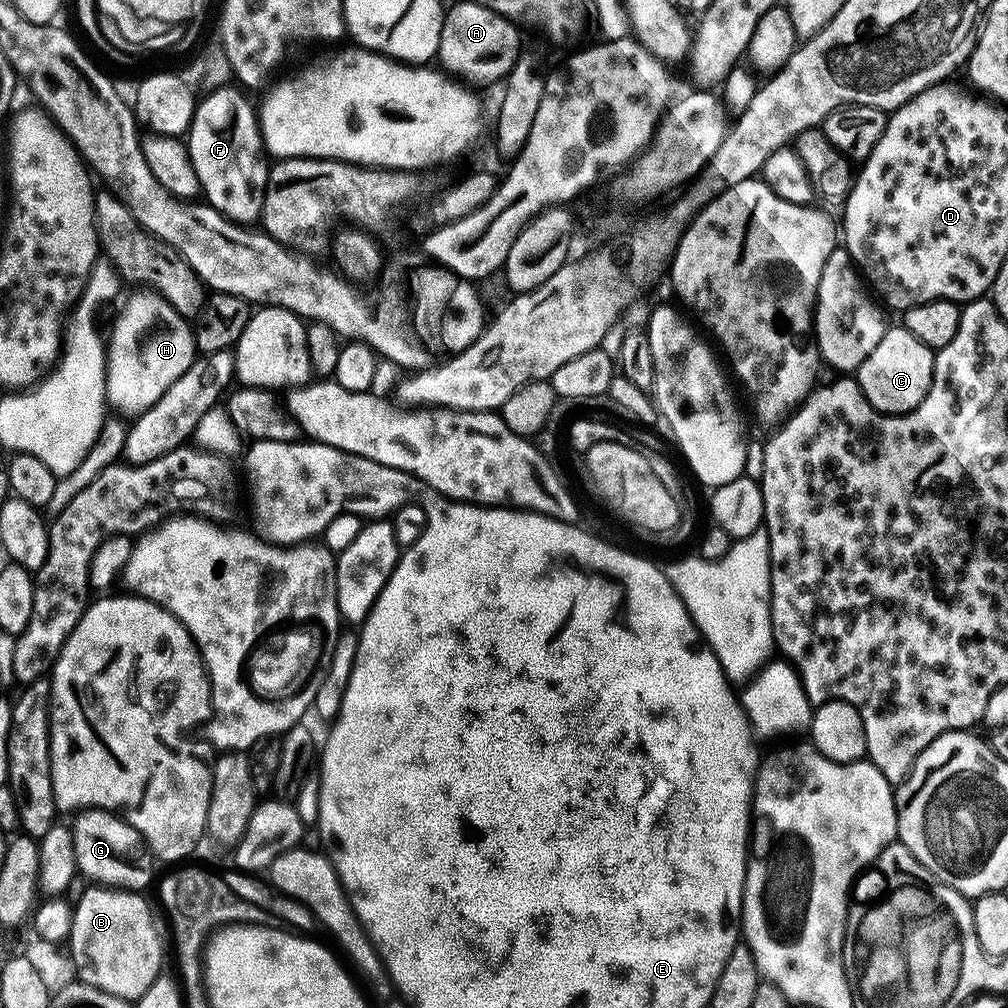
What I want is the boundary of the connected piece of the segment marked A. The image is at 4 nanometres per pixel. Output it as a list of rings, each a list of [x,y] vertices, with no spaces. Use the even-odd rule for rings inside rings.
[[[479,2],[456,4],[444,14],[440,35],[439,67],[453,77],[461,76],[472,84],[492,84],[503,81],[512,71],[516,61],[521,59],[521,29],[494,10]]]

